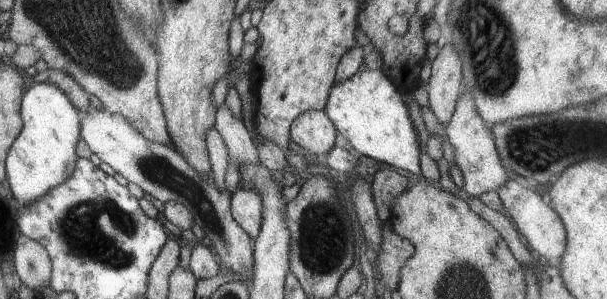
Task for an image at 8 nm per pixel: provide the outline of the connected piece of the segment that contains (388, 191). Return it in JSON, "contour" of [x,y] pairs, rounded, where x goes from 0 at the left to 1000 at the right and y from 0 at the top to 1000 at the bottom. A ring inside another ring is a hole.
{"contour":[[[636,562],[619,572],[608,605],[619,729],[628,746],[639,746],[643,676],[669,632],[672,609],[667,592],[652,589],[646,569]]]}

